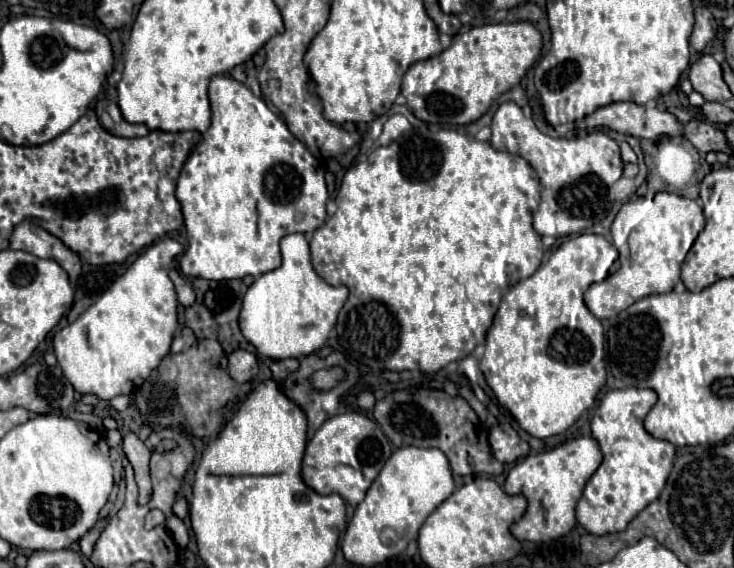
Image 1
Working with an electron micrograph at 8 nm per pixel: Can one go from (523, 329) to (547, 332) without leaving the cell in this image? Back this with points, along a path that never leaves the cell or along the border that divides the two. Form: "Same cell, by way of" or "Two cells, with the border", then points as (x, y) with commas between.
Same cell, by way of (527, 332)

